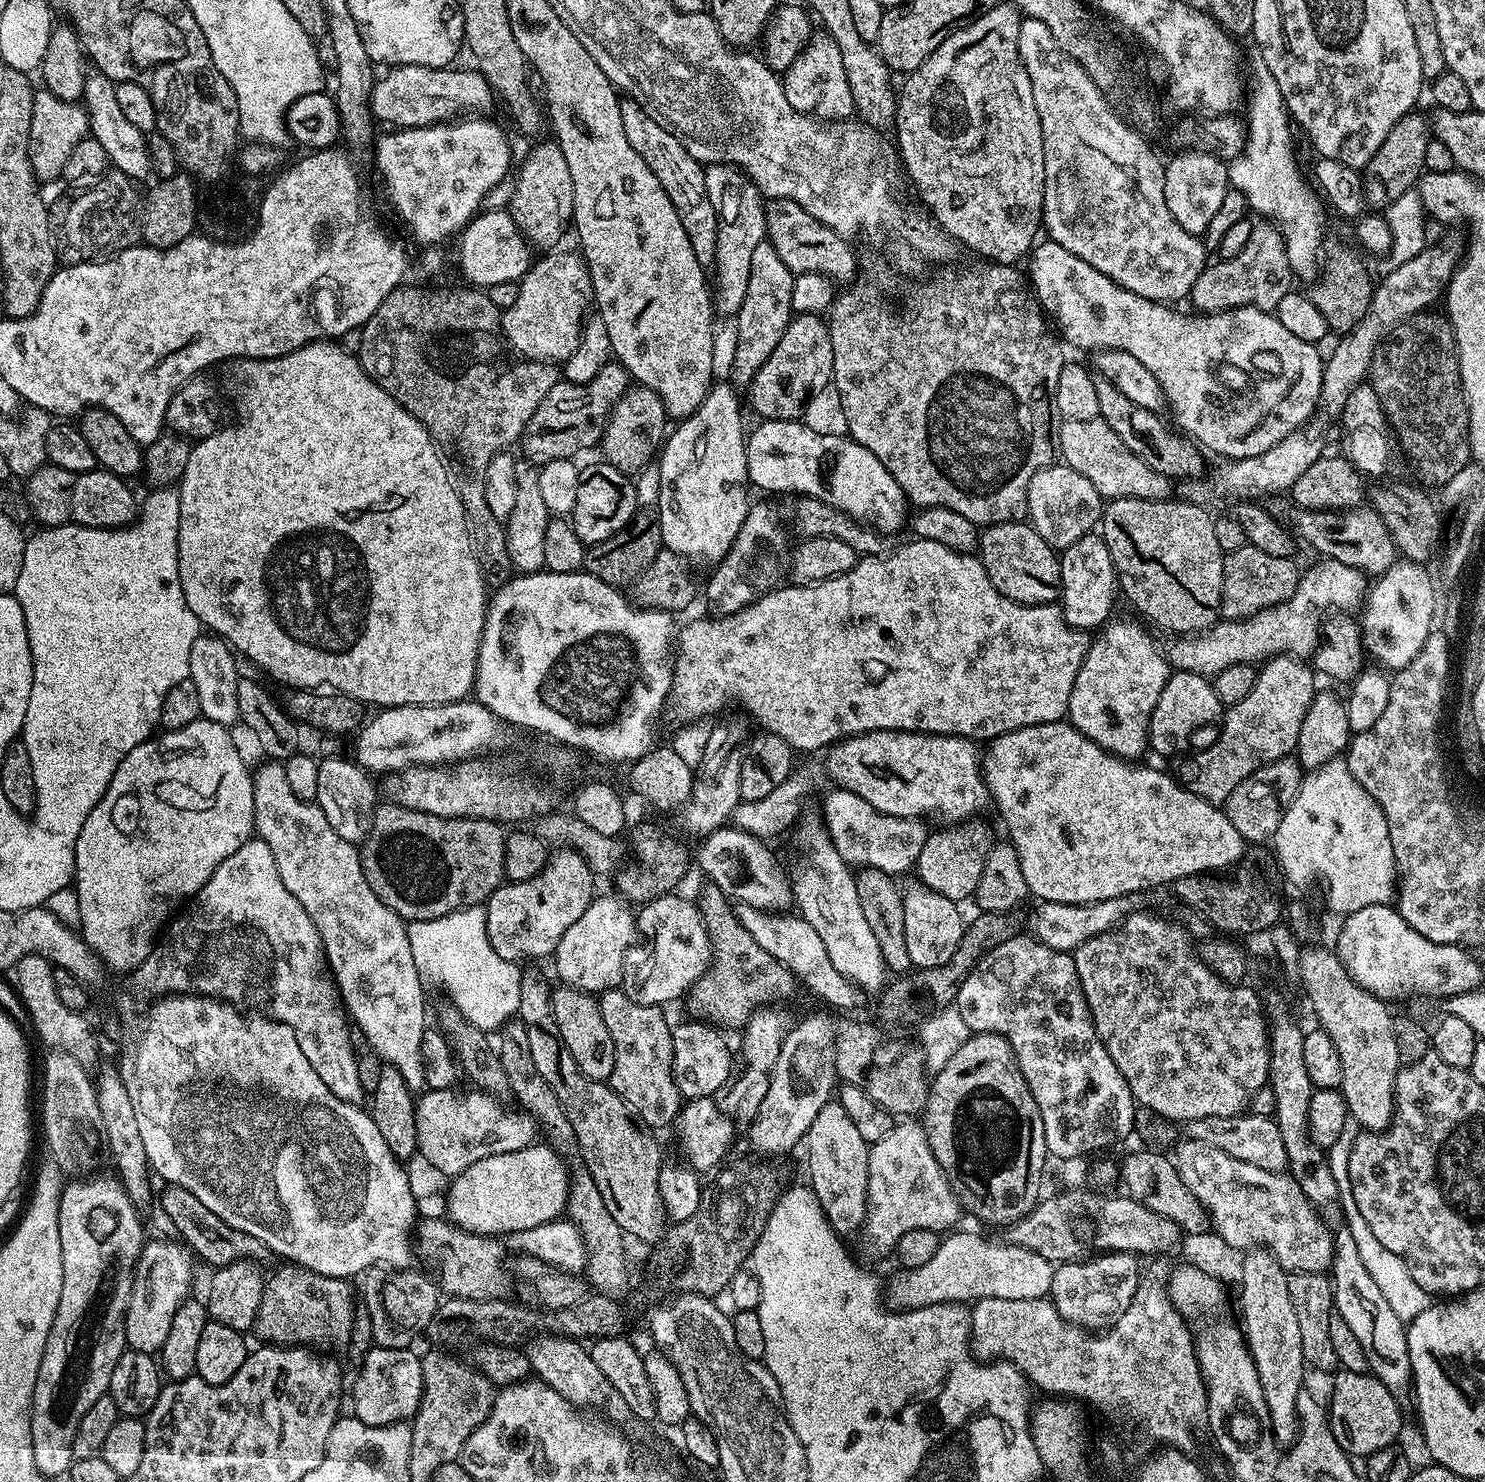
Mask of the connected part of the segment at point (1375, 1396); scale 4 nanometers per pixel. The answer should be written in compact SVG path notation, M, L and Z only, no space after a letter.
M1343 1370L1335 1373L1336 1381L1332 1384L1332 1404L1330 1403L1330 1416L1337 1425L1345 1424L1344 1432L1336 1432L1336 1441L1341 1444L1345 1452L1353 1458L1367 1458L1383 1447L1395 1445L1400 1439L1400 1412L1402 1405L1395 1400L1382 1386L1382 1382L1374 1375L1368 1372L1346 1372Z

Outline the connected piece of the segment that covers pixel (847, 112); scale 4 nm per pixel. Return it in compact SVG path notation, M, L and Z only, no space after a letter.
M826 34L813 35L800 51L798 58L783 73L784 93L794 110L804 112L821 122L847 120L854 112L854 98L850 94L850 82L846 82L846 70L842 66L842 50L834 38Z

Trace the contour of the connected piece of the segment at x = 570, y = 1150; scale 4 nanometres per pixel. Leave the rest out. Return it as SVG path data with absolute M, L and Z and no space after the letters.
M509 1022L504 1025L502 1035L504 1035L504 1041L498 1044L502 1070L506 1070L508 1087L512 1094L516 1094L516 1098L520 1102L519 1107L523 1111L531 1113L537 1122L539 1131L543 1135L544 1132L548 1135L547 1143L554 1151L565 1158L575 1157L578 1149L574 1130L570 1126L570 1118L566 1118L566 1110L562 1110L562 1106L558 1102L558 1094L554 1094L554 1090L550 1090L550 1086L546 1086L542 1074L538 1074L538 1066L534 1066L534 1058L530 1055L528 1031L519 1022Z

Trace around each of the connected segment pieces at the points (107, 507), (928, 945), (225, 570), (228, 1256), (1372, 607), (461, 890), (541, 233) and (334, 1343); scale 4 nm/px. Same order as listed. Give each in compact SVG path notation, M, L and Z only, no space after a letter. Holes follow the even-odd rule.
M45 464L33 476L27 477L24 496L28 499L28 508L41 521L41 525L56 528L60 524L85 524L95 528L124 528L138 515L138 496L128 489L129 481L112 472L93 470L91 472L71 472L62 470L53 464Z
M919 882L912 884L908 888L906 886L902 894L907 954L910 955L913 967L917 969L940 967L954 956L963 936L966 920L962 918L955 901L930 891Z
M315 340L312 344L302 346L285 356L275 356L273 360L250 360L247 358L239 361L240 372L244 375L244 417L237 424L221 427L213 436L192 444L190 462L186 462L184 476L180 479L178 491L180 493L180 525L178 526L178 574L182 582L182 594L186 598L186 606L194 610L201 625L209 633L215 634L222 640L227 640L229 645L241 657L253 660L264 672L269 672L276 680L289 684L289 689L306 688L320 690L331 686L343 695L352 696L354 699L371 706L376 704L380 708L393 708L407 704L453 704L465 699L476 687L476 667L478 666L478 650L482 630L488 613L490 589L484 583L482 570L472 553L470 538L468 537L468 523L462 510L462 502L458 498L456 488L452 485L450 469L428 431L392 397L378 382L374 382L367 374L359 359L351 351L341 347L339 343L330 340Z
M167 1185L163 1190L160 1206L165 1216L176 1228L178 1232L176 1234L199 1259L201 1257L204 1261L212 1264L211 1267L226 1266L238 1259L249 1259L255 1262L263 1262L262 1260L269 1259L270 1253L264 1243L258 1242L258 1238L254 1238L253 1235L235 1230L228 1223L222 1222L212 1210L207 1209L188 1190L176 1185Z
M1405 558L1392 563L1390 570L1377 577L1369 589L1362 606L1361 640L1365 651L1378 660L1385 669L1397 672L1417 657L1419 650L1433 631L1435 579L1429 574L1425 563ZM1388 667L1388 668L1387 668Z
M384 802L374 814L360 861L378 898L405 921L433 920L483 905L505 883L506 832L494 820L446 818Z
M548 138L545 144L529 147L528 156L519 165L520 173L514 176L510 211L514 222L524 233L529 245L540 250L557 247L564 227L569 227L572 218L572 191L570 166L562 158L562 150L555 139ZM537 244L537 245L536 245Z
M291 1262L281 1263L276 1273L267 1277L261 1306L257 1312L254 1335L268 1346L311 1346L316 1350L344 1350L350 1342L351 1327L354 1325L358 1292L352 1289L353 1281L348 1278L334 1278L318 1274L314 1270Z

